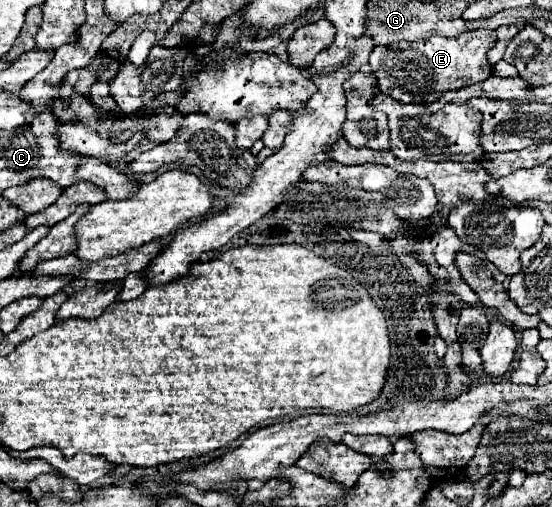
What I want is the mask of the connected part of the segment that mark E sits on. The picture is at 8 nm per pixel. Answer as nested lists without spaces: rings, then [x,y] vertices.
[[[486,29],[466,31],[458,37],[430,37],[416,43],[394,43],[390,47],[374,47],[370,53],[370,69],[378,79],[378,87],[384,95],[402,103],[430,105],[450,89],[462,89],[492,75],[492,65],[486,53],[494,47],[496,33]]]

